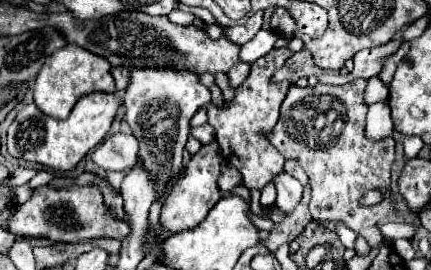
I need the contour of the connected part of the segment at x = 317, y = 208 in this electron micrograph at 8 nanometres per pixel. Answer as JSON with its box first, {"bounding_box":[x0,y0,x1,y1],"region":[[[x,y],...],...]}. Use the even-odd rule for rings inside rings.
{"bounding_box":[270,79,396,247],"region":[[[356,79],[346,85],[316,85],[316,87],[306,87],[300,89],[296,85],[290,85],[288,95],[282,103],[282,115],[274,131],[270,133],[270,143],[278,149],[278,153],[286,159],[294,159],[302,165],[306,175],[310,177],[310,187],[312,187],[312,201],[310,201],[310,213],[316,221],[332,221],[332,223],[344,223],[358,235],[362,235],[370,247],[378,247],[382,241],[382,233],[378,231],[380,221],[390,221],[396,217],[396,207],[390,201],[392,191],[390,191],[390,171],[392,163],[396,159],[396,143],[392,137],[372,141],[366,137],[366,113],[368,105],[364,103],[364,87],[366,79]],[[378,189],[382,193],[382,201],[378,205],[362,205],[360,199],[368,193]]]}

